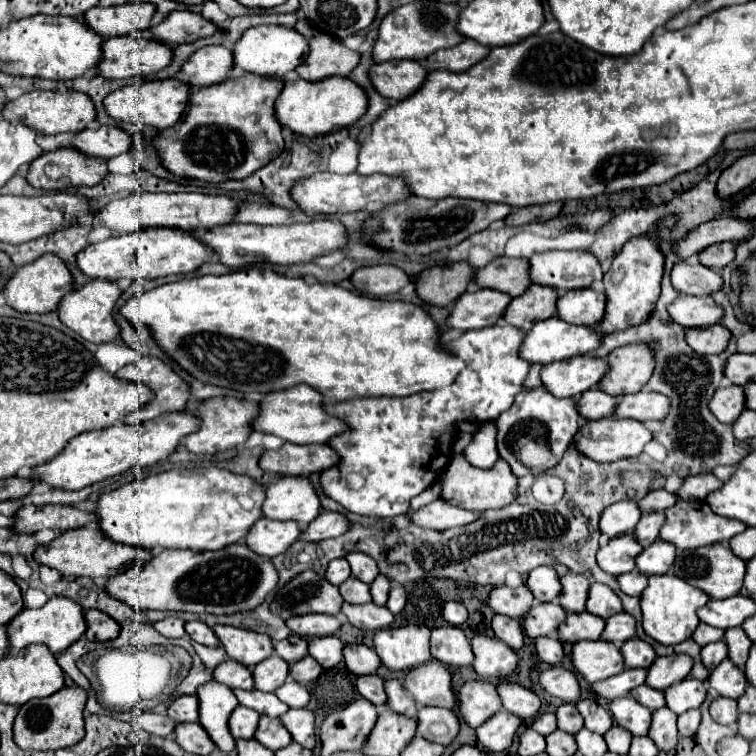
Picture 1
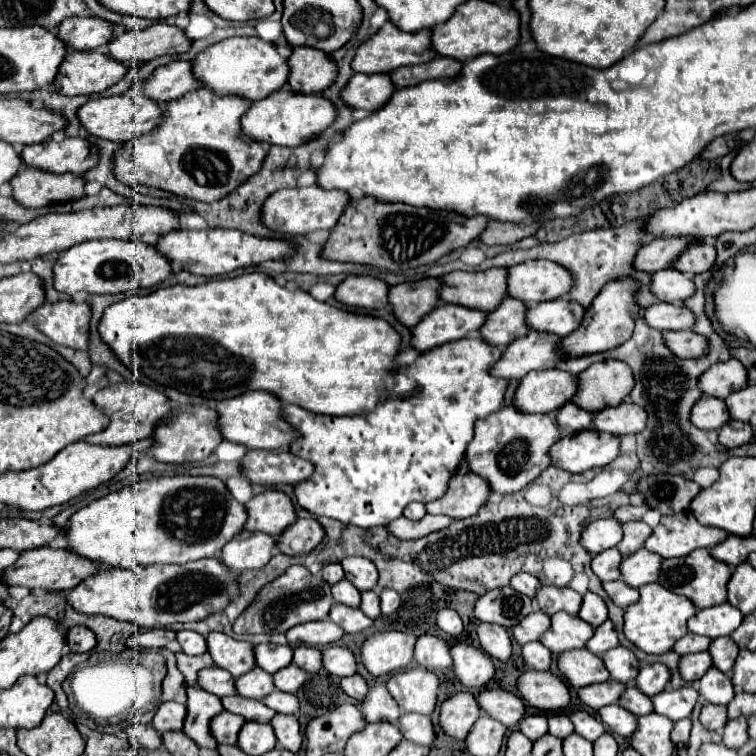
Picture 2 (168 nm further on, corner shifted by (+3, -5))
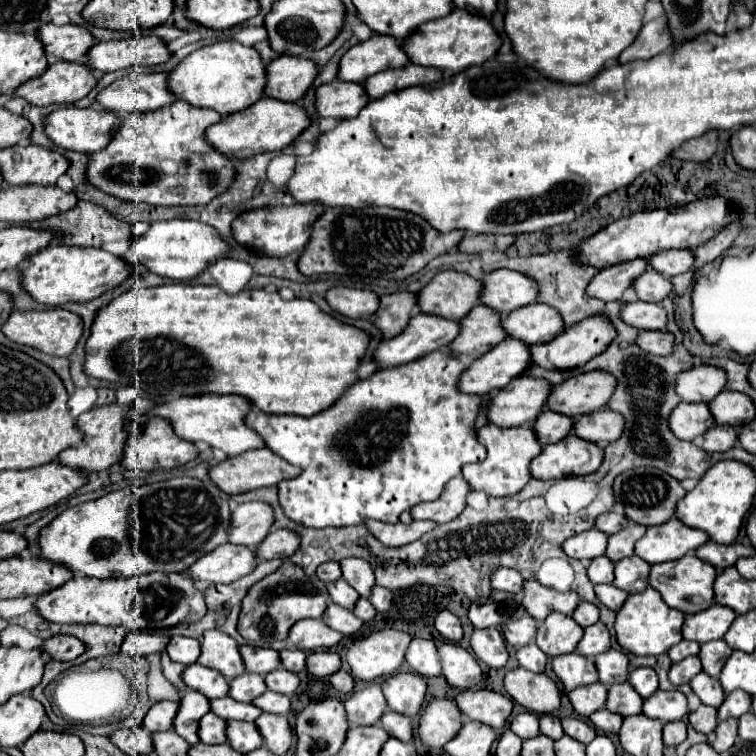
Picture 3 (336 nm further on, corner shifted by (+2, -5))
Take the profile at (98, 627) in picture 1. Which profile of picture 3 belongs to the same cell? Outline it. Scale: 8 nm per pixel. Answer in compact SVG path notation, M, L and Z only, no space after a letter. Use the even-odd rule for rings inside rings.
M53 636L49 640L43 642L41 650L45 654L49 654L51 660L59 660L59 662L71 662L77 656L81 656L85 652L83 642L79 642L73 636Z

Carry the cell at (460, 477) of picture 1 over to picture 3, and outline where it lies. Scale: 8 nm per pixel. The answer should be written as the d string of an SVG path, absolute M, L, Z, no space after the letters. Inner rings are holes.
M459 476L447 482L443 494L435 502L423 502L411 508L413 520L433 520L437 524L451 522L457 518L465 508L465 496L471 492L467 482Z

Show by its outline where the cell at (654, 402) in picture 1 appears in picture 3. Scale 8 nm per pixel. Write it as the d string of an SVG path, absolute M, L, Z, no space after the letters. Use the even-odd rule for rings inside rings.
M597 410L591 414L583 414L573 422L573 434L587 442L595 444L609 444L615 442L623 432L623 418L613 410Z

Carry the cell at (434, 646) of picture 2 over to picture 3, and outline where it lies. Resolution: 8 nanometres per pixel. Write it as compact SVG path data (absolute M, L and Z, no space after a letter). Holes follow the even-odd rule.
M413 638L405 652L405 662L419 676L425 676L425 678L439 676L441 670L439 670L439 658L437 658L435 650L437 650L437 646L433 644L433 640Z

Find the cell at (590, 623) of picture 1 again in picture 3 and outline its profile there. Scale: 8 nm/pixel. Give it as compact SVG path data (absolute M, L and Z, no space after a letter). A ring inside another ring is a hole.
M549 614L537 626L535 642L547 656L559 656L573 652L581 636L583 636L583 628L571 616Z

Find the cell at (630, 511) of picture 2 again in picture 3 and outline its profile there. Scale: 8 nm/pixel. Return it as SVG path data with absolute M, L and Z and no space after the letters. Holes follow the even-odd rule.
M605 512L605 514L599 514L595 520L595 528L605 534L615 534L623 530L623 526L627 526L627 518L623 518L621 512Z

